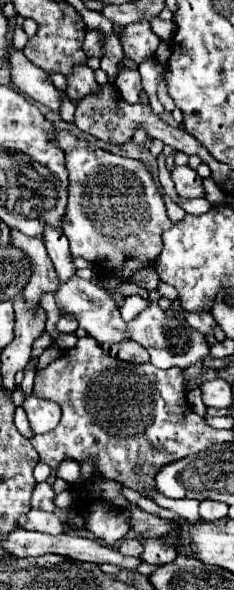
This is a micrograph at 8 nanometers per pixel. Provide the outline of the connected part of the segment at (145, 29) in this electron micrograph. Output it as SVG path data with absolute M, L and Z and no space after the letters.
M146 16L140 22L124 26L120 34L124 56L136 66L140 66L144 60L156 60L156 48L160 44L160 38L152 32L150 22L152 18Z

